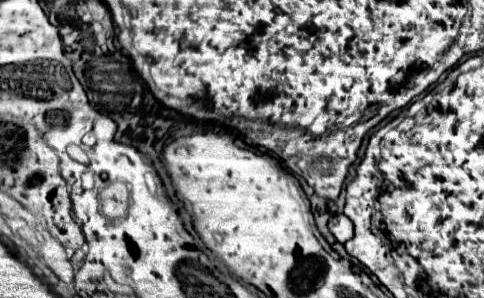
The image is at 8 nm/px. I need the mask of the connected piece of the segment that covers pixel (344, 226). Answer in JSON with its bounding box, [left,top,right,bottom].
[328,213,354,243]

